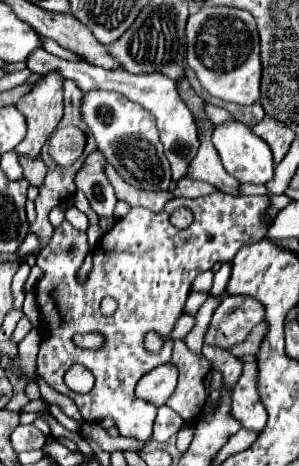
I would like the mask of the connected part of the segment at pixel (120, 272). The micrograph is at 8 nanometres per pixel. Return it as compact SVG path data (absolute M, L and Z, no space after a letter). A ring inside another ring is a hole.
M215 191L199 199L173 197L161 213L135 207L127 217L115 221L101 237L99 247L89 247L87 253L95 259L85 285L75 281L75 273L83 261L83 233L73 229L67 221L61 223L53 231L51 241L37 255L37 267L43 271L35 289L43 325L43 341L37 355L39 377L55 391L71 397L85 421L113 417L121 435L139 441L149 439L157 407L135 397L138 380L153 367L171 361L173 339L169 339L169 335L185 311L185 301L195 277L215 263L231 261L241 245L259 241L267 235L271 227L271 221L267 221L269 205L271 199L267 195L235 197ZM179 207L187 207L193 213L193 223L183 231L169 221L171 213ZM107 295L119 303L111 317L99 311L99 303ZM91 331L101 331L105 335L103 349L87 351L73 343L73 335ZM147 331L159 331L167 339L159 353L143 355L143 335ZM75 363L85 365L95 377L95 387L87 395L73 393L63 383L65 371Z

